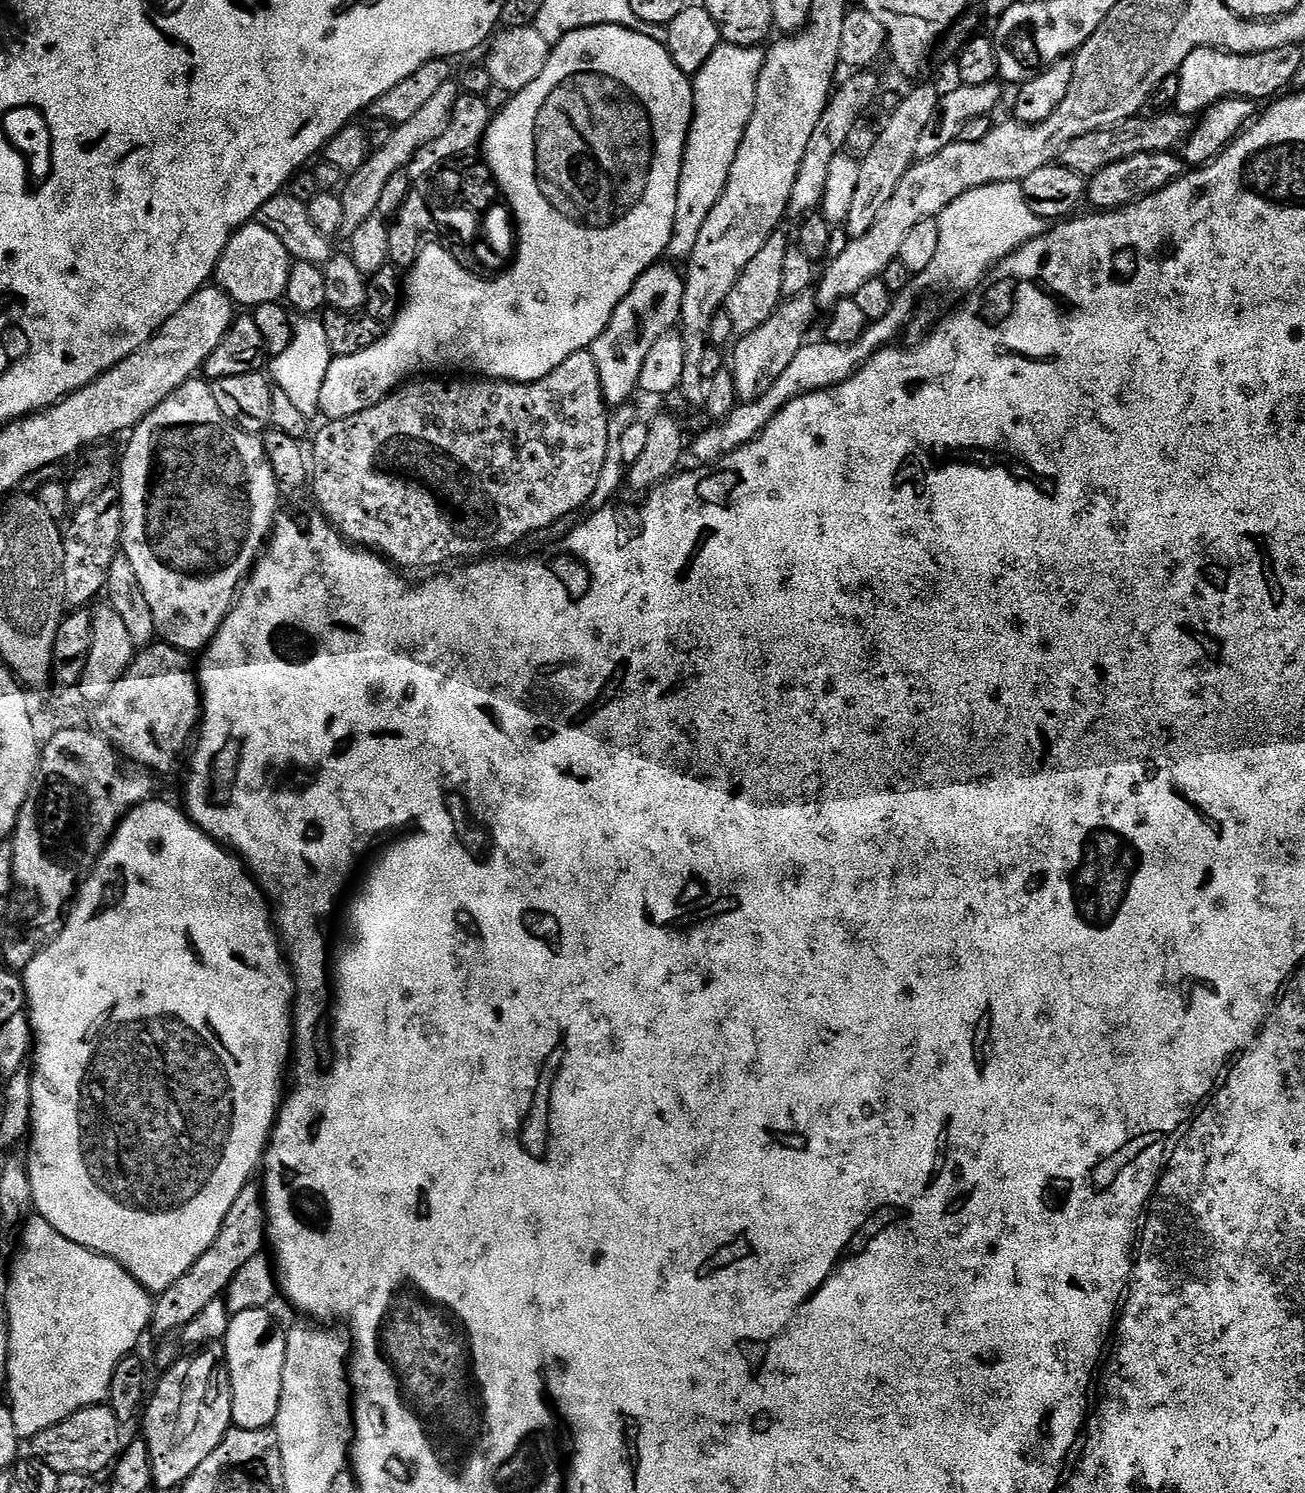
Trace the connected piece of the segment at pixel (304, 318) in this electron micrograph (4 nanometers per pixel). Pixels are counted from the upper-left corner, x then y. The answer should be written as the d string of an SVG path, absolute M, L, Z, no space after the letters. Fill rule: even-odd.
M308 314L301 315L299 319L293 323L290 346L286 346L284 353L271 357L270 379L275 387L281 388L286 393L303 416L312 418L319 413L318 397L322 395L326 370L330 370L330 362L334 357L330 350L330 342L326 342L323 323Z

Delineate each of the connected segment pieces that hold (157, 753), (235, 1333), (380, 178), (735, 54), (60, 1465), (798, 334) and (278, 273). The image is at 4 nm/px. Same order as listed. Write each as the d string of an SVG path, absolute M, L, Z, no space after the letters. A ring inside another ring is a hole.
M153 643L137 651L132 663L113 684L109 696L95 705L95 731L108 739L112 747L125 761L133 760L133 765L144 770L157 768L168 772L180 760L180 755L189 751L194 740L194 733L199 729L202 719L202 697L197 673L188 665L189 657L173 644Z
M263 1308L235 1313L229 1322L228 1333L222 1339L224 1362L228 1366L228 1381L232 1387L232 1422L237 1428L271 1429L276 1422L288 1338L283 1331L276 1329L270 1313Z
M450 82L446 86L440 87L434 93L434 98L430 98L428 105L422 106L422 110L418 110L418 114L414 114L414 118L393 127L386 146L375 149L362 166L362 170L358 170L354 175L345 179L342 193L344 201L342 232L345 237L352 236L354 230L358 230L358 226L362 226L362 222L366 222L366 218L376 215L378 198L382 198L382 190L385 189L386 182L391 175L395 172L405 171L414 158L414 154L418 154L418 150L422 150L422 146L434 142L434 138L438 138L438 134L442 134L442 130L446 128L452 117L457 95L458 88L455 83Z
M721 43L692 80L694 114L684 147L682 174L678 182L678 210L674 210L674 230L667 250L673 261L687 261L694 250L694 242L698 242L706 214L714 210L718 198L722 198L726 190L730 166L734 166L738 146L742 146L750 114L754 114L754 98L758 76L764 65L764 53L765 49L760 46L747 48Z
M107 1403L92 1404L31 1437L30 1452L42 1462L46 1462L46 1466L50 1466L50 1470L54 1470L60 1476L62 1474L90 1474L99 1477L100 1472L107 1473L119 1461L116 1459L120 1456L120 1448L122 1452L120 1431L122 1431L120 1420Z
M811 291L787 297L776 307L776 312L770 314L770 318L762 322L762 326L758 326L758 330L735 341L731 349L732 356L730 352L730 371L736 383L737 401L754 402L762 398L762 394L766 394L766 390L770 390L770 386L774 386L774 382L782 378L782 370L786 370L786 366L794 362L794 354L798 354L798 350L802 350L809 339L808 331L816 320L816 312L818 313L818 305Z
M249 222L240 227L226 242L222 258L218 258L214 273L215 287L222 289L231 298L233 305L244 310L255 310L263 304L274 304L285 299L284 291L293 266L286 246L278 237L270 234L266 226Z

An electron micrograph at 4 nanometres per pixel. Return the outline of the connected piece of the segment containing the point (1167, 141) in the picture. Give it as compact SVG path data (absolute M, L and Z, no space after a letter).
M1175 110L1131 116L1129 120L1115 124L1113 128L1094 130L1090 134L1074 138L1074 142L1064 147L1059 163L1074 170L1079 176L1091 178L1094 174L1098 174L1098 170L1106 170L1106 166L1111 166L1113 162L1122 162L1122 158L1134 158L1134 154L1170 152L1179 149L1191 134L1193 127L1193 117L1183 116Z

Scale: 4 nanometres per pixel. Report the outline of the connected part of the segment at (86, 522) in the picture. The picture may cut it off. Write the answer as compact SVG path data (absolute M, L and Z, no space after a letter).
M119 487L103 488L97 496L79 505L71 513L67 524L62 532L64 555L60 562L58 584L62 589L63 603L65 600L69 609L80 610L88 606L99 592L101 595L107 589L108 571L121 547L122 510Z

